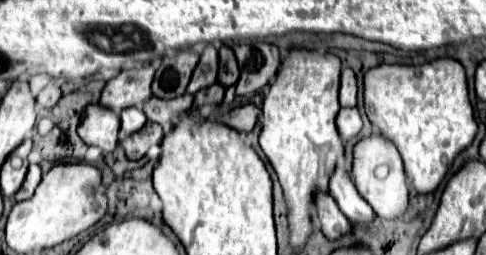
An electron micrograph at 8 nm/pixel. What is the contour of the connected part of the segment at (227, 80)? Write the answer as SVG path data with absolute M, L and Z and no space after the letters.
M222 45L218 49L218 57L220 57L220 71L218 71L218 83L222 87L232 87L238 81L238 65L236 65L236 57L232 53L232 49L228 49L226 45Z

